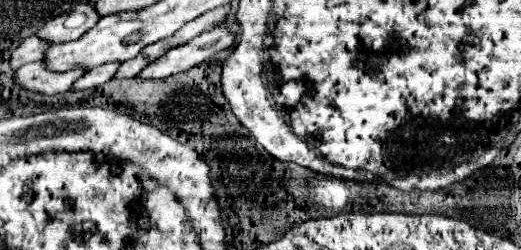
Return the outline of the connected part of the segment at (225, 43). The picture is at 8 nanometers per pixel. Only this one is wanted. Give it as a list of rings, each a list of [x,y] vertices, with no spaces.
[[[218,25],[216,29],[210,29],[208,33],[200,33],[200,37],[194,37],[192,41],[176,49],[170,49],[168,53],[152,61],[148,67],[144,67],[138,73],[138,79],[166,79],[170,75],[188,71],[190,67],[210,59],[214,53],[228,49],[232,43],[234,43],[234,35],[224,25]]]

